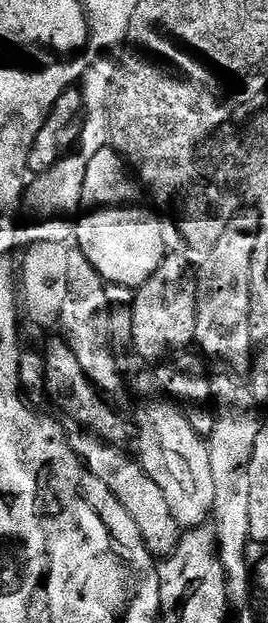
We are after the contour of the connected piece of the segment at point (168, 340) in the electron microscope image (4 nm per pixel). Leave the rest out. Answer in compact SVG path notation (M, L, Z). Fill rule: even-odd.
M183 256L165 257L158 272L154 272L154 276L150 276L150 280L146 280L146 284L135 291L132 311L134 312L134 348L145 363L159 364L191 351L196 340L196 274L193 263L187 262Z

